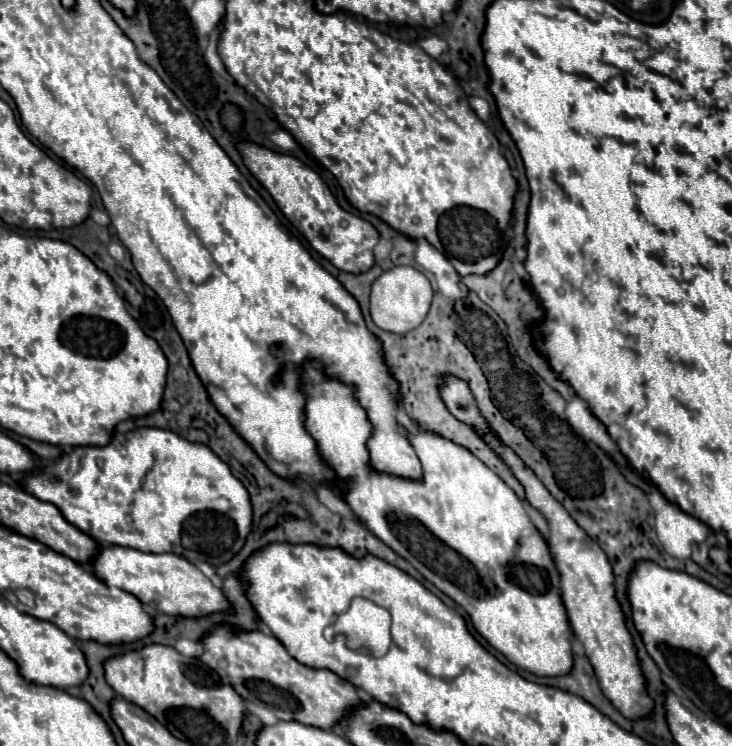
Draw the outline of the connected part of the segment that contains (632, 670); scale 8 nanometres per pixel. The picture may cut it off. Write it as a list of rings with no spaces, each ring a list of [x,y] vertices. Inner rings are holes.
[[[452,373],[440,375],[440,397],[446,403],[448,411],[462,423],[474,429],[474,433],[486,441],[486,445],[508,465],[512,475],[522,483],[526,491],[526,501],[530,507],[534,507],[548,523],[548,535],[544,535],[548,549],[552,553],[552,559],[556,563],[556,569],[560,573],[560,597],[568,611],[568,619],[572,625],[572,631],[576,639],[584,645],[586,657],[590,659],[596,677],[600,681],[600,687],[604,695],[612,701],[612,705],[630,719],[638,719],[652,709],[652,701],[648,699],[644,691],[644,679],[638,667],[638,657],[632,645],[632,635],[628,633],[624,625],[624,613],[614,599],[614,577],[612,567],[604,555],[604,551],[592,541],[586,531],[570,517],[570,513],[548,493],[548,489],[542,485],[542,481],[528,469],[516,451],[500,441],[500,437],[494,433],[490,421],[480,413],[476,399],[472,397],[472,391],[468,389],[468,383]]]

